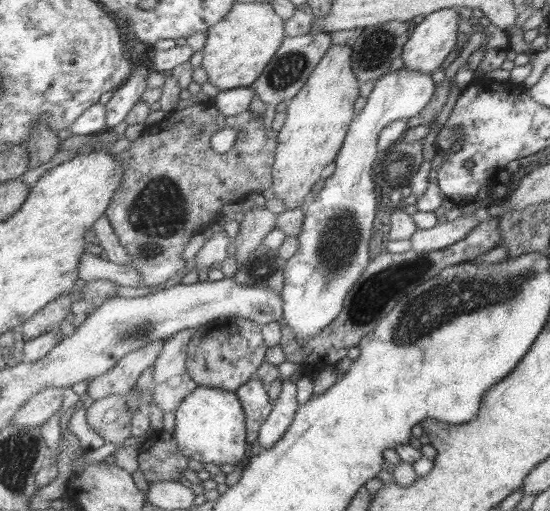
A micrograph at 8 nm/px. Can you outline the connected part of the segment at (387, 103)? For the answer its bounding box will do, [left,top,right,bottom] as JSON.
[279,68,435,340]

